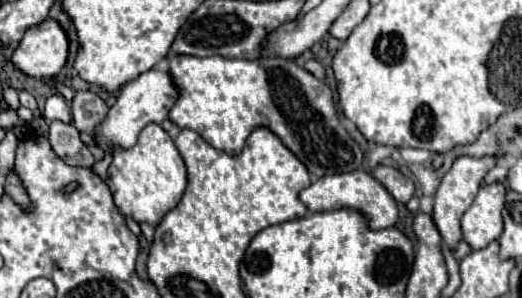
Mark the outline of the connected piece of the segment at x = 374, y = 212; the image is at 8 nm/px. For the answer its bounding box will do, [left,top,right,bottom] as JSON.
[300,170,398,230]

